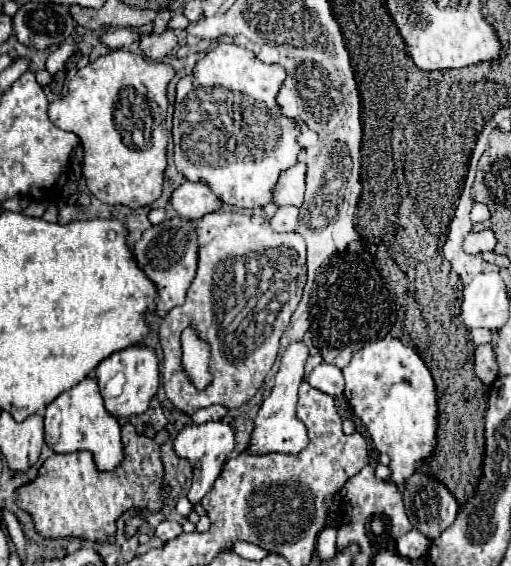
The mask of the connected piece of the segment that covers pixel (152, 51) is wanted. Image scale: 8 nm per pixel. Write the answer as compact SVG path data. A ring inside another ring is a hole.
M165 30L165 32L161 32L161 34L145 36L145 38L141 38L141 42L139 42L141 52L143 52L147 58L153 58L153 60L165 58L175 46L177 46L177 36L173 34L173 30Z

